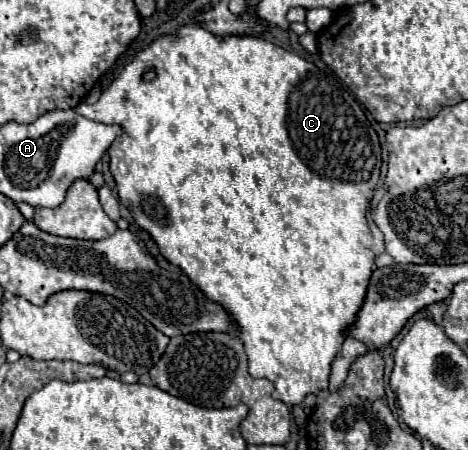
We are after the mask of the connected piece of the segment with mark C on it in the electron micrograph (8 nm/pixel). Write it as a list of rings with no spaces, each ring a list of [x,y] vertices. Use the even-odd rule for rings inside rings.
[[[191,22],[191,24],[179,26],[179,28],[177,28],[175,32],[171,32],[171,34],[165,34],[165,36],[159,36],[157,40],[153,40],[145,50],[141,50],[141,52],[123,68],[123,72],[111,82],[111,86],[105,88],[105,90],[101,92],[101,98],[99,98],[95,104],[79,104],[75,110],[77,110],[81,116],[91,118],[91,120],[95,120],[95,122],[117,124],[117,126],[123,128],[123,134],[121,134],[121,136],[111,144],[111,148],[109,148],[109,160],[111,160],[111,162],[109,162],[109,170],[111,170],[111,174],[113,174],[113,180],[115,180],[115,186],[117,186],[117,194],[119,194],[121,204],[131,212],[133,220],[135,220],[135,222],[155,240],[155,244],[159,246],[161,256],[163,256],[165,260],[169,260],[171,264],[179,266],[179,268],[181,268],[181,270],[183,270],[183,272],[185,272],[185,274],[205,292],[207,298],[211,298],[213,302],[219,302],[219,304],[221,304],[223,308],[227,308],[227,312],[235,318],[235,322],[237,322],[237,326],[239,326],[239,338],[243,340],[245,352],[247,352],[247,358],[249,358],[249,374],[251,374],[253,378],[267,378],[267,380],[271,380],[273,386],[275,386],[273,398],[275,398],[275,400],[281,400],[281,402],[285,402],[285,404],[291,404],[291,406],[299,406],[307,394],[317,394],[317,392],[325,390],[325,388],[327,388],[327,380],[329,380],[331,360],[333,360],[335,354],[339,352],[339,346],[341,346],[343,340],[345,340],[345,330],[347,330],[347,326],[355,320],[355,314],[357,314],[359,306],[363,304],[363,298],[365,298],[365,292],[367,292],[367,284],[369,284],[369,276],[371,276],[371,272],[373,272],[373,260],[375,260],[377,254],[383,252],[383,234],[381,234],[379,228],[375,226],[375,222],[373,222],[373,218],[371,218],[371,212],[369,212],[369,202],[371,202],[373,190],[375,190],[375,186],[377,186],[377,182],[379,182],[381,148],[379,148],[379,138],[377,138],[375,130],[373,130],[371,124],[367,122],[365,112],[363,112],[363,108],[357,104],[357,100],[355,100],[355,96],[351,94],[351,90],[347,90],[347,86],[345,86],[339,78],[335,78],[331,72],[319,70],[313,62],[309,62],[309,60],[301,58],[299,54],[289,52],[289,50],[285,50],[285,48],[281,48],[281,46],[277,46],[277,44],[273,44],[273,42],[261,38],[261,36],[251,36],[251,34],[229,34],[229,36],[225,36],[225,38],[219,40],[213,32],[209,32],[209,30],[201,28],[199,24]],[[149,70],[155,72],[155,78],[153,78],[153,80],[143,80],[145,72],[149,72]]]

